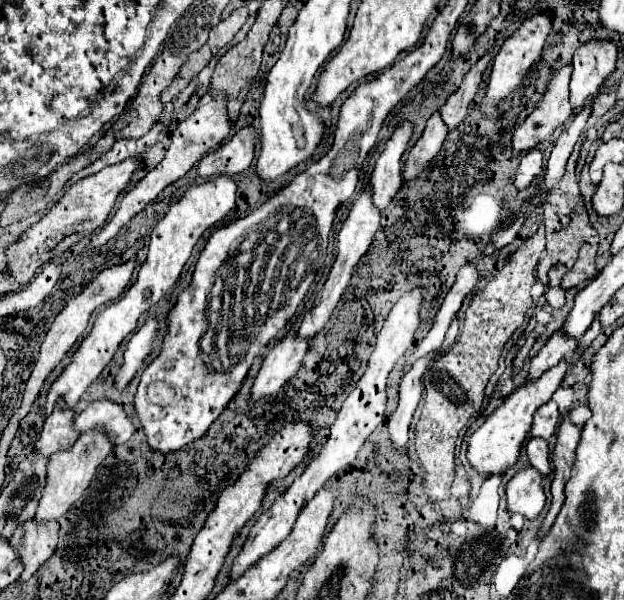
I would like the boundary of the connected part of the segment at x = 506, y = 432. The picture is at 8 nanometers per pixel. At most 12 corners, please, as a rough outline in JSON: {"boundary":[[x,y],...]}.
{"boundary":[[565,360],[509,394],[471,434],[467,458],[493,476],[515,464]]}

